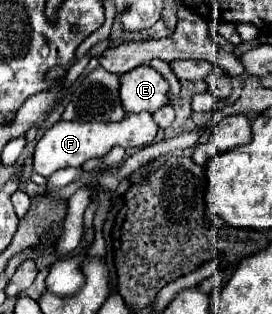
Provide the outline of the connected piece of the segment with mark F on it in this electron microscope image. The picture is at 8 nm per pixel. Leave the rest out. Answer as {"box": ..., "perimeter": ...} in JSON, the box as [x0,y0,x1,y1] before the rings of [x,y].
{"box":[34,113,158,177],"perimeter":[[[138,113],[124,117],[118,123],[76,123],[76,121],[58,121],[54,127],[46,129],[34,149],[34,171],[42,177],[50,177],[58,169],[80,167],[88,159],[106,155],[114,145],[124,149],[140,149],[154,141],[158,125],[152,121],[150,113]]]}

